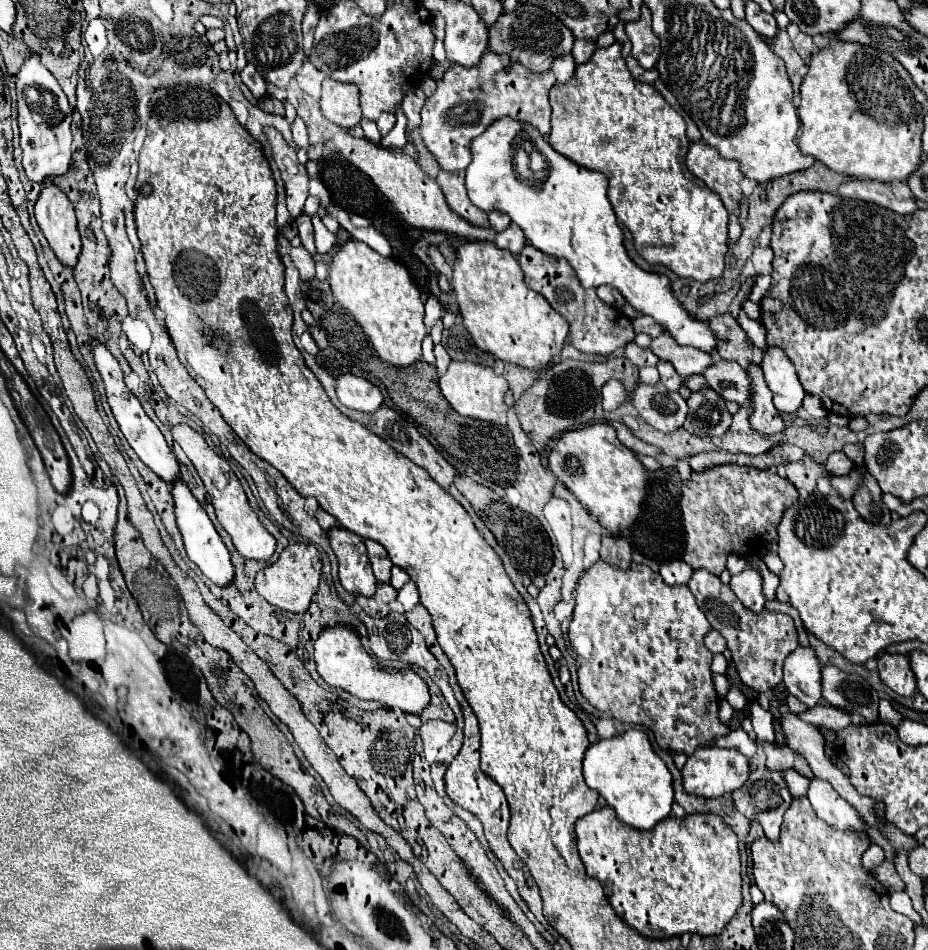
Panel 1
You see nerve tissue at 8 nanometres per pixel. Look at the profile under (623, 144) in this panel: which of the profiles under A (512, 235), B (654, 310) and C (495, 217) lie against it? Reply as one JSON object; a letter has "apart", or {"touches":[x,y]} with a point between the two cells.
{"A":"apart","B":{"touches":[588,169]},"C":"apart"}

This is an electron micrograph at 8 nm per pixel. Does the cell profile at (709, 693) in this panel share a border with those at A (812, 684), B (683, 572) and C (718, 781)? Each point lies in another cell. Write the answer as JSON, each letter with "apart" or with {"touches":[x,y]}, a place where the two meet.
{"A":"apart","B":{"touches":[666,582]},"C":{"touches":[698,748]}}

